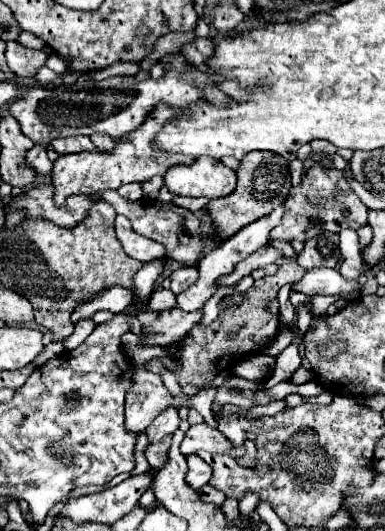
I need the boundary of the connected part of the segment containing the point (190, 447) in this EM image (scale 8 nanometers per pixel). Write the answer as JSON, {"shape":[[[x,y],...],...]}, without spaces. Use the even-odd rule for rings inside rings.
{"shape":[[[207,423],[201,425],[191,425],[189,431],[185,433],[185,439],[181,441],[181,453],[187,457],[197,451],[209,451],[209,453],[227,453],[233,455],[235,459],[245,455],[245,447],[233,447],[221,431],[215,427],[209,427]]]}

